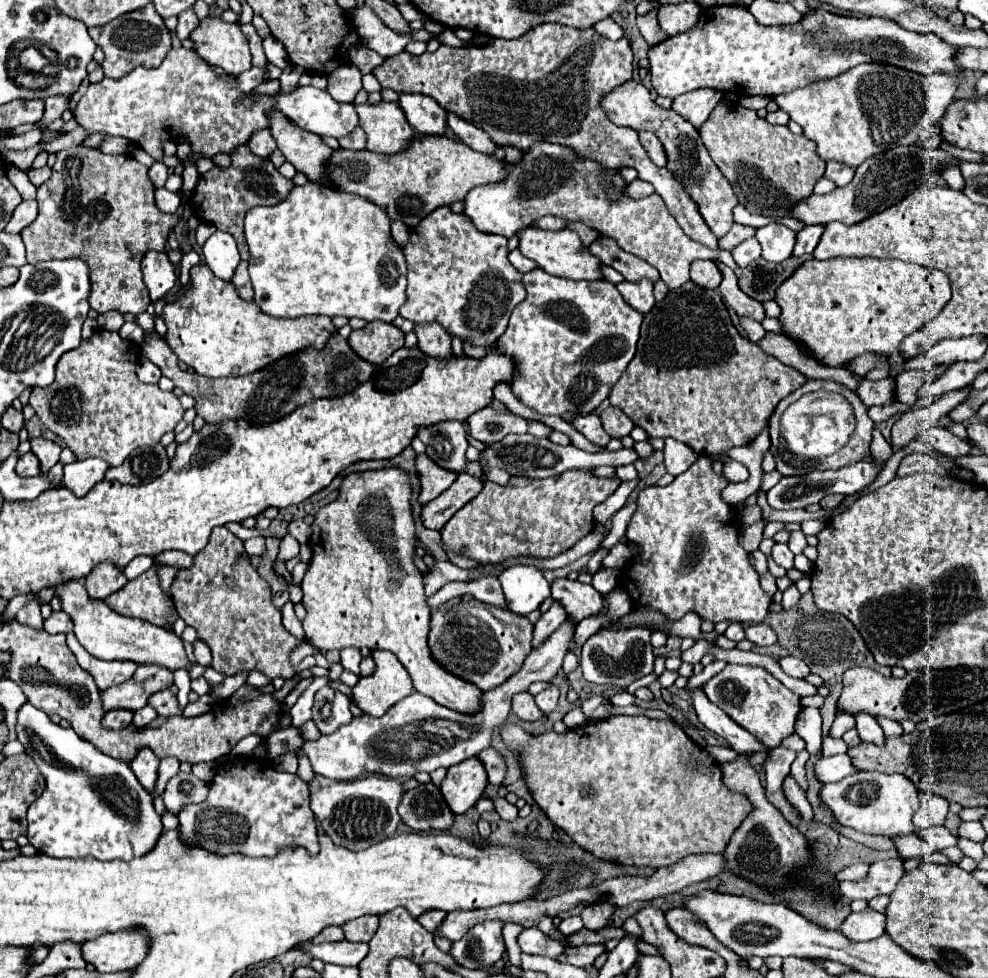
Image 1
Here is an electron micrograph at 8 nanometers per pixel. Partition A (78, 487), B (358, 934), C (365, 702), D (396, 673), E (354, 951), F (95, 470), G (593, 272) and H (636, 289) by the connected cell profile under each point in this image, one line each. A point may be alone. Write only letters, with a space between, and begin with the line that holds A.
A F
B
C D
E
G
H

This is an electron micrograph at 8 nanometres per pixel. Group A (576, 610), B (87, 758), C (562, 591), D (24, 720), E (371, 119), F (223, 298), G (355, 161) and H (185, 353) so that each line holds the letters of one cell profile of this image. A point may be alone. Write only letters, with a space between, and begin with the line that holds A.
A C
B D
E
F H
G

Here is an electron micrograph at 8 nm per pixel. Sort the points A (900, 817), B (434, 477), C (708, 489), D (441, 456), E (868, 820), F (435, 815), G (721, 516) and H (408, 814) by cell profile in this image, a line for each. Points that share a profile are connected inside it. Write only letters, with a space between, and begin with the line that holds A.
A E
B
C G
D
F H

